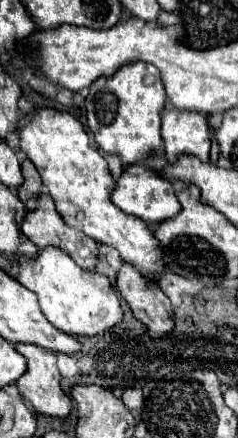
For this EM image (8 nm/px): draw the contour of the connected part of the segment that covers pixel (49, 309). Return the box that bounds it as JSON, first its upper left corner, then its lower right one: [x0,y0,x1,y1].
[17,247,123,335]

